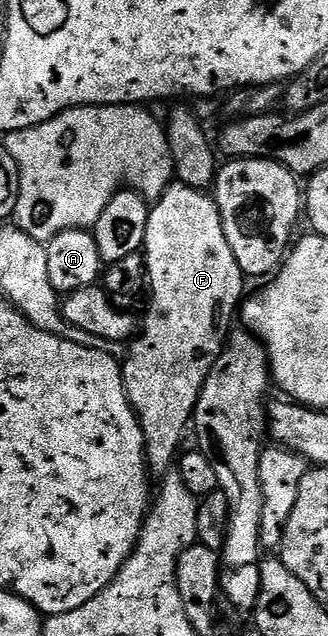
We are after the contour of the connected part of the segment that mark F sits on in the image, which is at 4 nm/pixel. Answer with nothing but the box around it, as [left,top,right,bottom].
[123,181,247,477]

